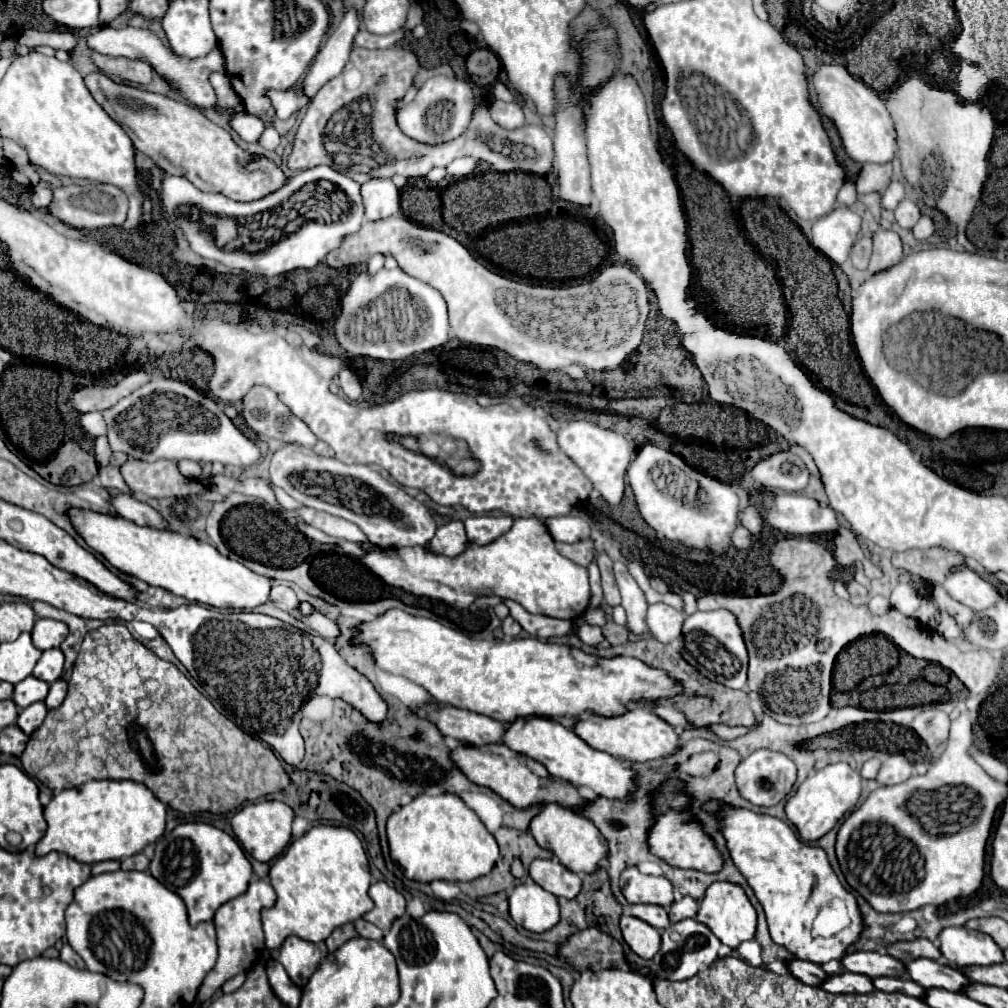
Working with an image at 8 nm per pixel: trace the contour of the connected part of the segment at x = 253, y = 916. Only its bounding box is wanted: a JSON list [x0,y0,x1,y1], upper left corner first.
[197,880,275,1004]

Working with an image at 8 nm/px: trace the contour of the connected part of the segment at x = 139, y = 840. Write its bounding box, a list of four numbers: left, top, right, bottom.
[35,780,167,864]

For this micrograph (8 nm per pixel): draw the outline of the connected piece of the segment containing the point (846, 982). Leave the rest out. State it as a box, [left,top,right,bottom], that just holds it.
[821,972,873,994]

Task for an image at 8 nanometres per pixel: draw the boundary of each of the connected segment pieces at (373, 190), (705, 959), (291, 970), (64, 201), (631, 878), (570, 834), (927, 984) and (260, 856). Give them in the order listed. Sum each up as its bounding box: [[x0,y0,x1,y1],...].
[[361,178,401,220],[653,918,721,980],[277,936,321,988],[49,184,129,230],[619,866,673,906],[529,802,607,872],[905,958,969,992],[231,800,295,862]]

